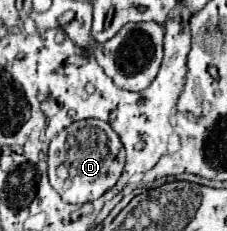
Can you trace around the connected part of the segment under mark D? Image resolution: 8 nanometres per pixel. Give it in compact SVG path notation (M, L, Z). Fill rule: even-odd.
M82 119L62 129L48 147L48 177L50 185L66 203L88 203L112 189L124 171L126 151L118 133L108 121ZM58 167L66 167L66 179L58 175Z

